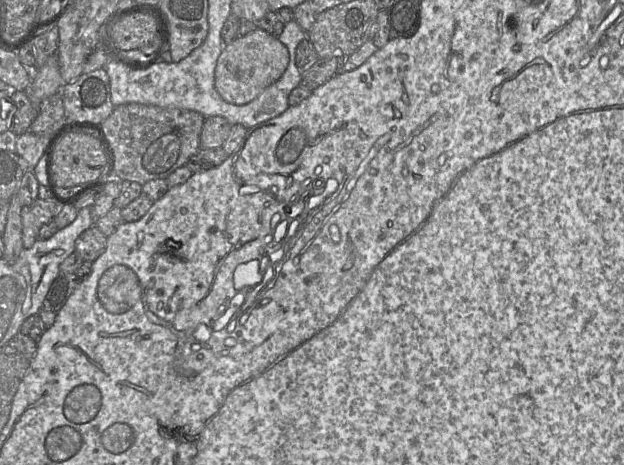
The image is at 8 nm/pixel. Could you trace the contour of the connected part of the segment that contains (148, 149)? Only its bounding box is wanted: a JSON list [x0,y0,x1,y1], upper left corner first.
[101,103,204,185]

